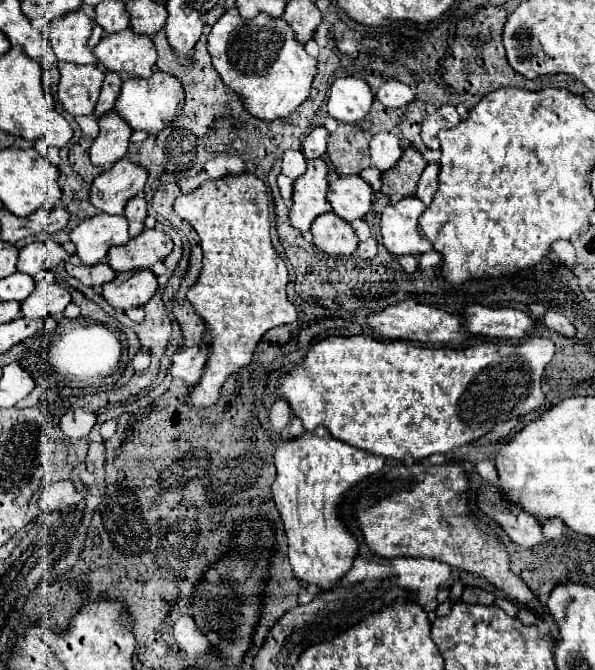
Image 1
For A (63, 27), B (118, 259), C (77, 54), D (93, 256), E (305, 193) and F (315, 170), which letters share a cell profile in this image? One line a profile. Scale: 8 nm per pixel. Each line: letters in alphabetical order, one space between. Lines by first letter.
A C
B
D
E F

